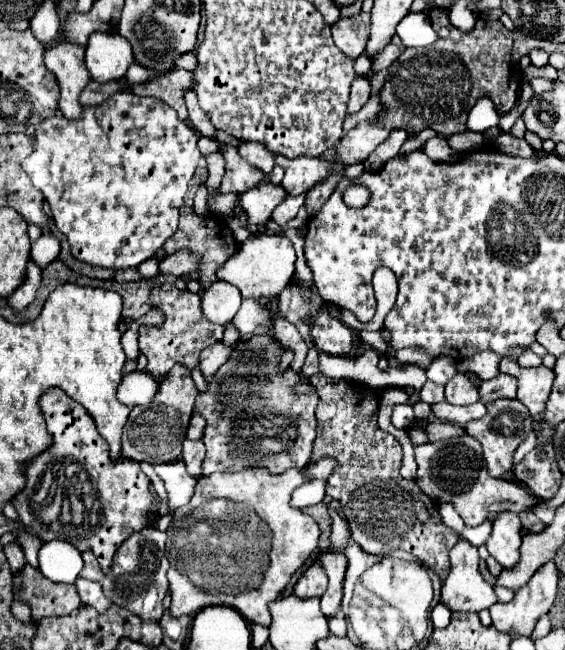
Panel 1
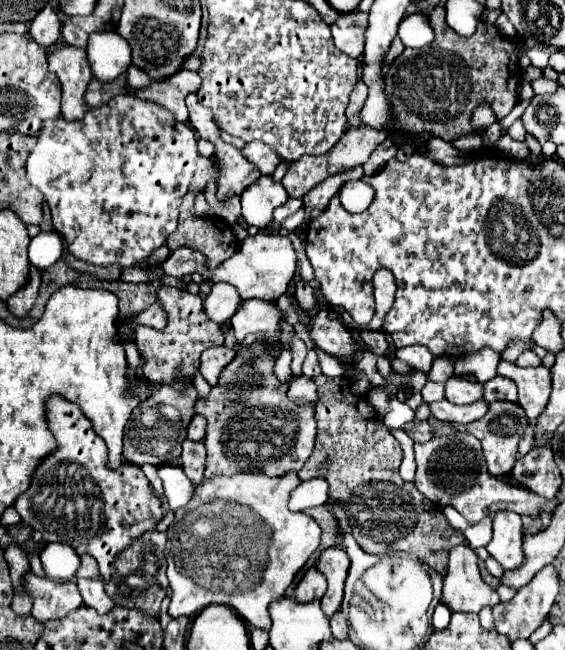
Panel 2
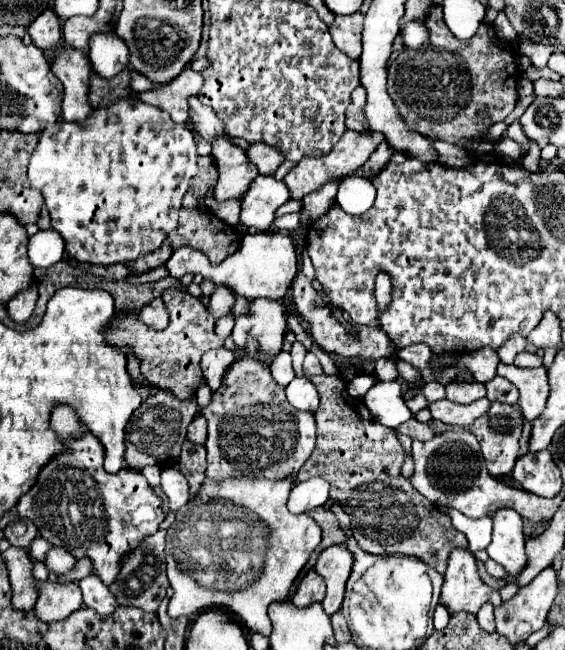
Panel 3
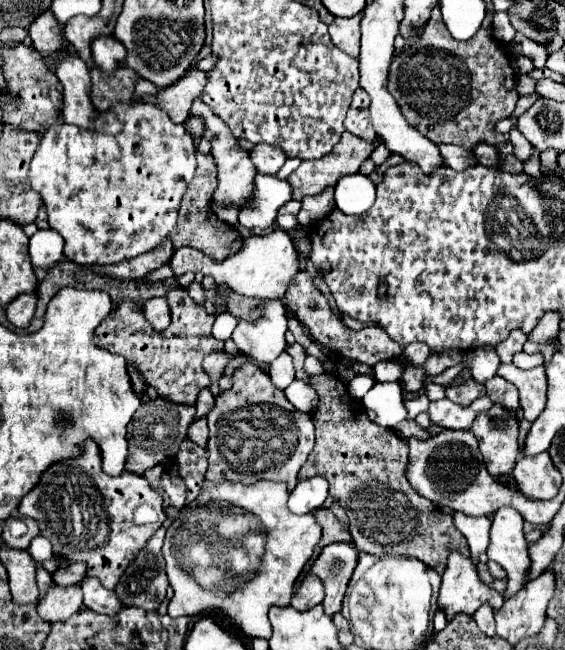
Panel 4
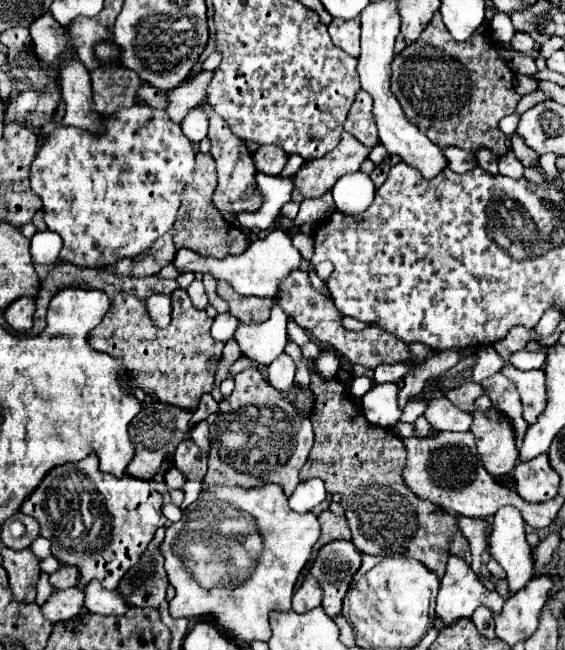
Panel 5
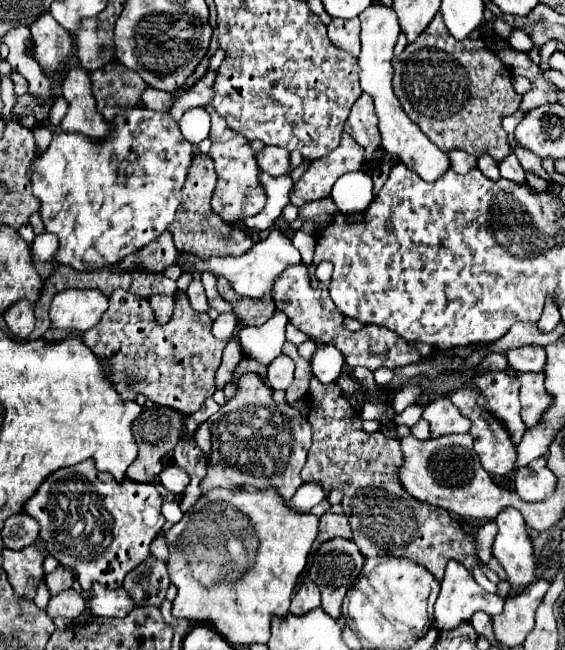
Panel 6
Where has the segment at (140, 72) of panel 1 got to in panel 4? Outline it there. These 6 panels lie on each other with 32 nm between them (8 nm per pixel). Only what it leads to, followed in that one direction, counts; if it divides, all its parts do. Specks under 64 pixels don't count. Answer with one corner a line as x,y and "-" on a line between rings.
140,78
140,80
136,82
136,96
138,96
138,98
144,98
144,96
154,96
156,92
158,92
158,88
156,88
154,84
150,84
148,80
142,80
142,78

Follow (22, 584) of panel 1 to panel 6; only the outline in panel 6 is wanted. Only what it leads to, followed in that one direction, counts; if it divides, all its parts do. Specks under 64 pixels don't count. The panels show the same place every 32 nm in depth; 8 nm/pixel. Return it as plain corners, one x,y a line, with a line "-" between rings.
66,590
66,592
60,592
58,596
50,598
50,604
48,604
48,616
50,618
58,618
58,616
64,616
64,618
78,618
82,612
86,610
86,604
84,604
84,598
80,592
76,590

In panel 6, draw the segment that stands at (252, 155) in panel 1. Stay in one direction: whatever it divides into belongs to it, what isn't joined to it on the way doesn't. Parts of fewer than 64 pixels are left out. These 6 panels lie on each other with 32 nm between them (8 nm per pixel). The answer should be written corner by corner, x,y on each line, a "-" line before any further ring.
266,146
258,154
258,166
270,176
284,176
290,172
290,154
278,146

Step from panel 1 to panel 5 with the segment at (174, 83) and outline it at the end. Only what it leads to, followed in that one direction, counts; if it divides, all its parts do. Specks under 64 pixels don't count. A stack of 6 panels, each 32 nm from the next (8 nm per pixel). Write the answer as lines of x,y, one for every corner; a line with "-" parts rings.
200,72
192,80
186,80
182,86
168,92
168,116
180,124
182,118
188,114
188,110
206,104
206,88
212,80
212,72

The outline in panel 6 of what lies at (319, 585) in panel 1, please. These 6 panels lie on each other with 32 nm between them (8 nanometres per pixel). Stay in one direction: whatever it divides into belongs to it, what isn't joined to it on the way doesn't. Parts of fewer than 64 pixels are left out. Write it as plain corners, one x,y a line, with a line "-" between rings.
310,580
304,582
300,586
300,590
296,592
296,596
292,598
292,604
290,604
290,614
296,614
296,616
302,616
314,608
320,606
320,590
316,588
316,584
312,584

